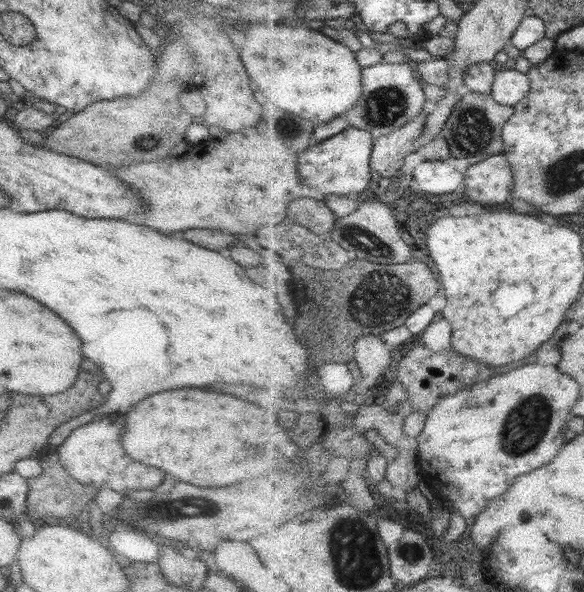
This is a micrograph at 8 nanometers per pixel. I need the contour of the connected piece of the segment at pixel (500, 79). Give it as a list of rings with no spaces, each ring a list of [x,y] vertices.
[[[514,69],[498,71],[492,86],[491,96],[498,104],[515,107],[524,100],[532,90],[531,80],[527,74]]]

